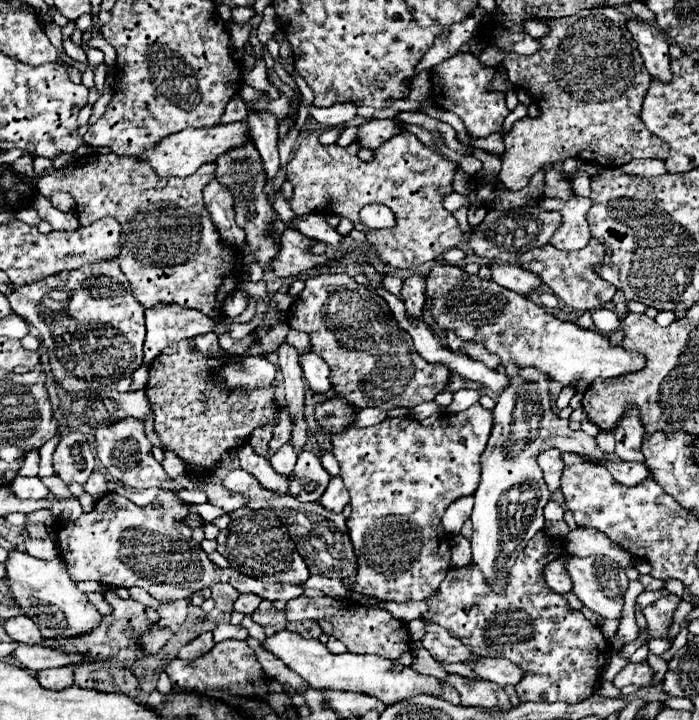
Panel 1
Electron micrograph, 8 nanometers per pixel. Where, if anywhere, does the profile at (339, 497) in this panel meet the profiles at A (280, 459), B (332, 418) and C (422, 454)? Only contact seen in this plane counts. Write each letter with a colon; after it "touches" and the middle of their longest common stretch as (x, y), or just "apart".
A: apart
B: apart
C: touches (345, 487)

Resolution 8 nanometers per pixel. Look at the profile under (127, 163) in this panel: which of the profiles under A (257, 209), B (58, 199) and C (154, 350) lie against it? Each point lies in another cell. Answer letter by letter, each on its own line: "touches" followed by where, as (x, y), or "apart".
A: touches (215, 169)
B: touches (65, 192)
C: touches (185, 307)

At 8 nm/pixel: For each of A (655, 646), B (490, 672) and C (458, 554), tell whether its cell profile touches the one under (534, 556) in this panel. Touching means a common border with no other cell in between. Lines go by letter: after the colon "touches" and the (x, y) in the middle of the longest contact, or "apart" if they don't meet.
A: apart
B: touches (506, 659)
C: touches (460, 567)

